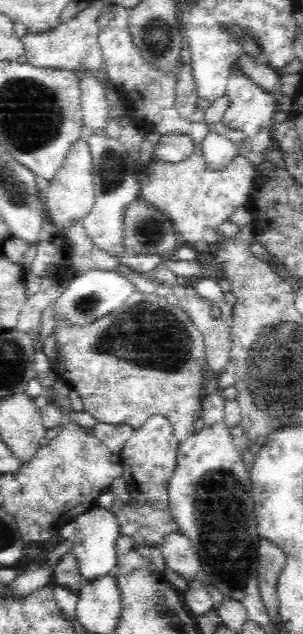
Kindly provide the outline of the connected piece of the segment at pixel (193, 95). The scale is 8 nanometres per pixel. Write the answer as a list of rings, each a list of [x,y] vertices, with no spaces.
[[[189,61],[181,67],[181,81],[177,83],[177,97],[175,97],[175,109],[181,115],[181,119],[191,123],[205,123],[207,111],[201,111],[197,107],[199,93],[193,79],[193,67]]]

